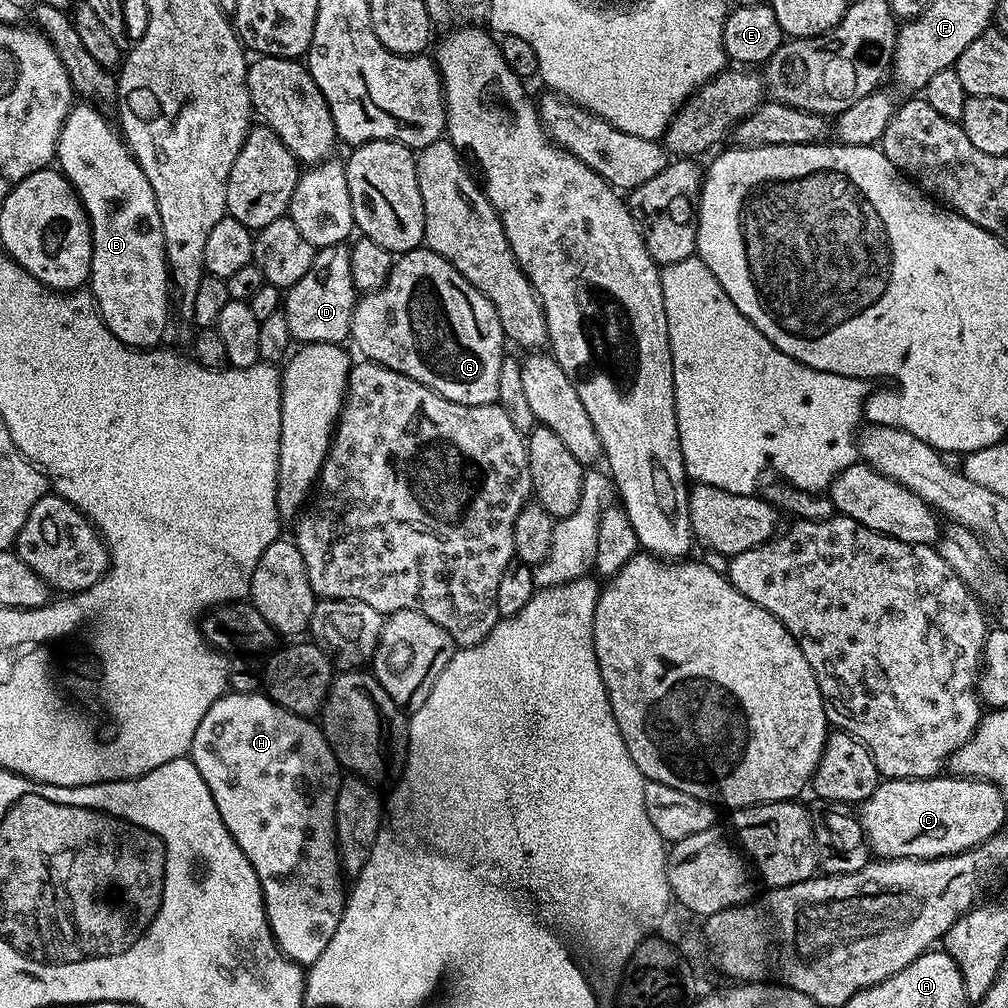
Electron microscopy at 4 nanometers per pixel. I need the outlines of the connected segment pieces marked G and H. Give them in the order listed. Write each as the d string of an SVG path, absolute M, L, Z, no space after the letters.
M426 246L399 253L390 270L390 278L386 278L384 285L373 292L363 293L357 299L356 309L352 311L350 340L351 343L356 343L357 350L362 354L361 357L370 359L376 364L385 364L390 370L398 370L398 374L406 374L410 378L422 382L422 386L434 390L439 396L450 402L482 406L483 404L495 404L498 401L498 370L506 355L506 349L504 349L506 337L500 325L496 308L479 290L470 286L470 282L466 282L466 278L462 278L462 274L458 274L458 270L454 270L454 266L450 266L450 262L446 262L446 258L442 258L437 252L431 252Z
M229 691L206 710L206 718L194 730L190 758L202 774L202 782L214 794L214 806L226 822L226 830L238 842L242 854L254 866L264 895L264 916L276 945L295 964L313 964L326 950L338 922L344 916L346 877L340 866L336 842L336 795L342 769L324 736L321 725L278 706L267 694Z

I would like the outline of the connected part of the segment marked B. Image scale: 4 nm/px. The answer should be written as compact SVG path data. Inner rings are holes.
M77 103L70 111L60 131L56 147L55 163L59 171L80 195L82 206L92 223L92 274L90 291L96 301L100 317L106 322L110 334L126 346L145 349L161 343L168 328L168 292L170 293L170 269L164 249L162 218L158 214L158 202L150 186L150 178L128 149L117 125L103 116L105 114L93 103Z

